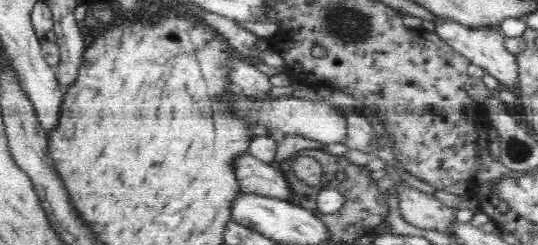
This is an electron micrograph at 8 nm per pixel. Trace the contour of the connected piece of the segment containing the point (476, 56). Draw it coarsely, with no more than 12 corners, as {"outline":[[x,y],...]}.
{"outline":[[428,24],[471,63],[516,90],[516,56],[495,27]]}

